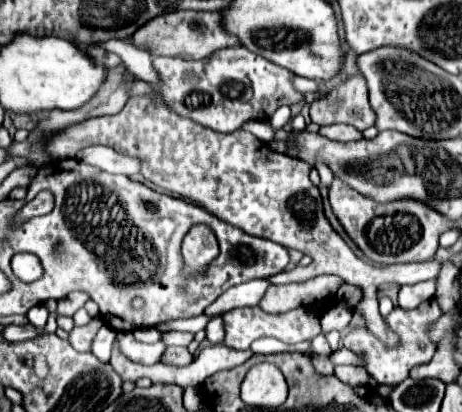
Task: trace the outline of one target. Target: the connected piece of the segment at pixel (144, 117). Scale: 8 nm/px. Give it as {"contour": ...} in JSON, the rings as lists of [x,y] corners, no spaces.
{"contour":[[[131,97],[117,115],[93,117],[85,123],[57,131],[45,139],[43,147],[51,159],[61,161],[73,159],[89,145],[107,145],[119,153],[143,159],[145,163],[141,173],[157,187],[201,205],[249,235],[265,237],[285,247],[299,247],[299,251],[313,259],[313,269],[307,265],[283,271],[273,275],[275,279],[287,277],[287,273],[313,273],[313,277],[337,275],[345,283],[361,287],[365,299],[355,309],[365,315],[365,325],[387,345],[397,345],[397,337],[393,337],[393,331],[385,327],[379,312],[377,289],[387,283],[405,285],[435,279],[439,273],[441,261],[437,259],[385,267],[359,261],[325,219],[319,189],[309,181],[311,167],[301,159],[271,151],[267,143],[261,143],[243,129],[219,133],[209,127],[201,127],[191,119],[181,119],[181,115],[173,115],[173,111],[169,111],[159,99]]]}

